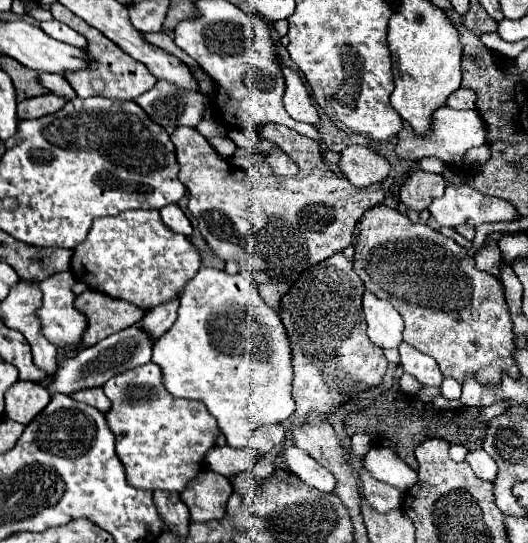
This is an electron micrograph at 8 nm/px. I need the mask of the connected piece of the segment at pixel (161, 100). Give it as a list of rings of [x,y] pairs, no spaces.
[[[157,80],[157,84],[149,92],[141,94],[135,102],[147,112],[147,116],[155,124],[163,128],[175,126],[195,128],[203,118],[207,98],[203,94],[181,90],[171,82]]]

